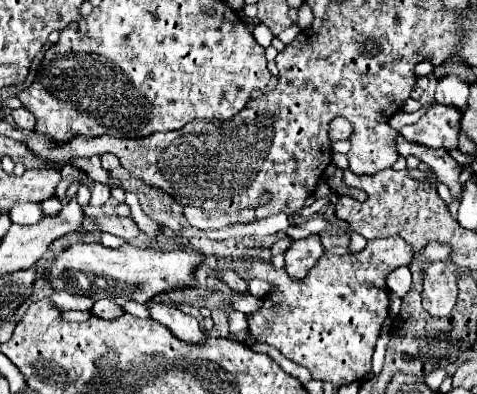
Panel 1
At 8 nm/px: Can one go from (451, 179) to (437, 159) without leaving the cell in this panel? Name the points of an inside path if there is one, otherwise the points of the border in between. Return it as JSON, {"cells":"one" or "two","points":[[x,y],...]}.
{"cells":"one","points":[[443,169]]}

